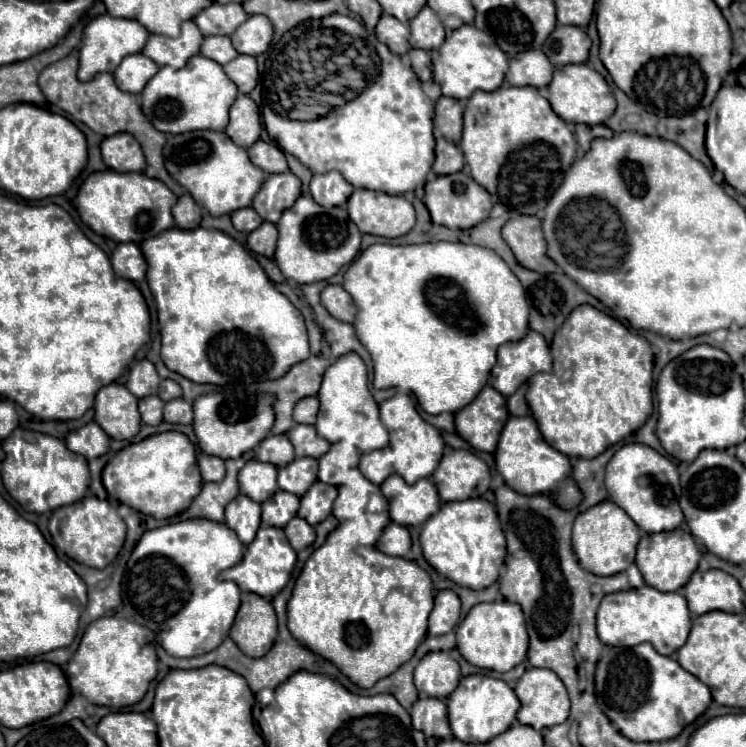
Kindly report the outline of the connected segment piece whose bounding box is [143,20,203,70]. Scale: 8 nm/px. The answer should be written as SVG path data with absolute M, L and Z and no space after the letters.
M187 20L185 24L181 24L181 36L177 38L151 34L143 48L143 54L149 56L157 66L173 66L175 70L179 70L191 56L199 54L201 42L203 36L199 28L193 20Z

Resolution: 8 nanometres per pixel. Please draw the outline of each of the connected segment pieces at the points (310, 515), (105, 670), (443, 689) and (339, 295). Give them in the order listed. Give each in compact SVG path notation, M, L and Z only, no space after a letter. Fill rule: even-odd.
M317 480L309 488L309 492L305 492L305 496L301 496L301 508L299 508L297 516L309 520L309 524L315 526L331 514L335 498L337 498L337 488Z
M97 618L87 626L65 674L71 690L79 692L93 704L111 708L133 706L145 696L149 682L157 676L155 636L149 632L149 628L141 628L125 618Z
M429 652L415 668L415 688L421 696L447 698L459 678L459 664L445 652Z
M329 284L323 292L321 292L321 304L327 308L327 312L341 320L341 322L353 322L355 320L355 304L351 300L351 296L343 290L343 286L339 284Z

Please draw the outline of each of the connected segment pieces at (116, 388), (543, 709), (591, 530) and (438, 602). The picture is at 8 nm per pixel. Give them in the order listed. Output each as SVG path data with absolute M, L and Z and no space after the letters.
M121 384L103 386L95 396L95 422L113 440L131 440L141 426L137 398Z
M527 668L527 672L517 680L515 694L521 700L517 720L535 730L561 724L569 716L569 696L567 696L565 684L559 680L559 676L555 672L551 672L547 668Z
M603 500L581 512L573 524L573 552L579 564L597 576L613 576L625 572L635 562L635 548L639 542L639 528L631 516L611 500Z
M439 590L435 596L435 608L429 616L429 636L441 636L451 632L461 614L459 596L453 590Z

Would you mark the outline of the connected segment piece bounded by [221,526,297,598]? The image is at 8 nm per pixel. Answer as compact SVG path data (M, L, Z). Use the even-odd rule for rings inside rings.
M261 526L257 530L255 540L247 546L243 560L239 564L227 568L225 572L221 572L221 578L233 580L243 592L253 592L253 594L259 594L263 598L273 598L289 582L295 562L297 562L297 552L287 542L285 532L281 528L275 528L275 526Z

